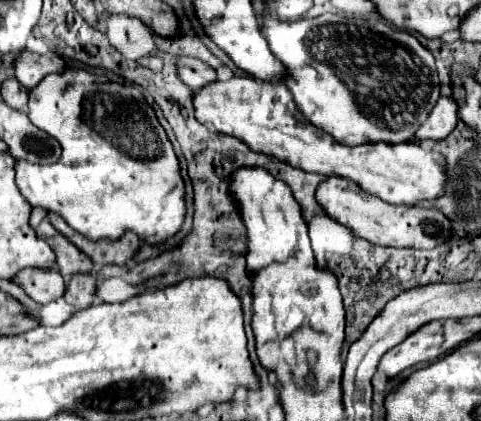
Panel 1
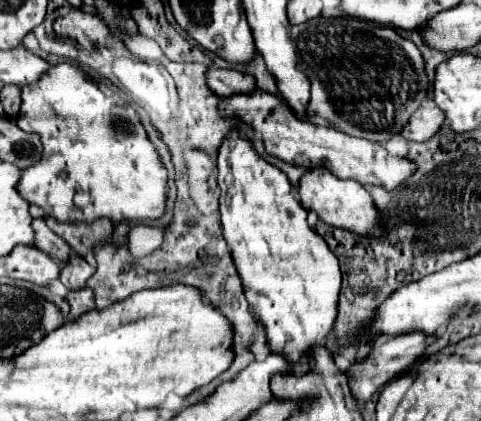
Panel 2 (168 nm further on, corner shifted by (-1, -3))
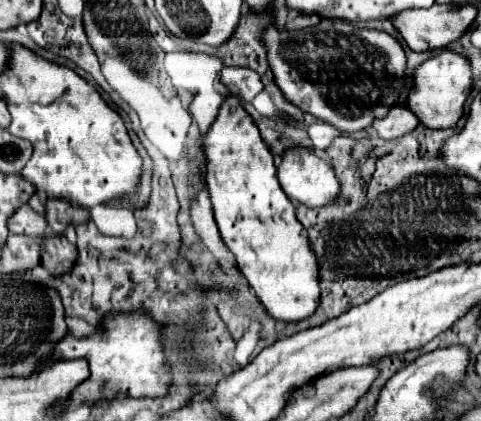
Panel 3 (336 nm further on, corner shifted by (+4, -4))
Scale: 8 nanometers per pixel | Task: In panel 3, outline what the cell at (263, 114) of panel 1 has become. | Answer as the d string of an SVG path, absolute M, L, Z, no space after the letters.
M224 68L222 70L222 84L230 86L234 84L240 90L240 98L244 98L244 102L252 102L252 98L256 94L262 92L262 80L258 76L258 72L250 70L250 68Z

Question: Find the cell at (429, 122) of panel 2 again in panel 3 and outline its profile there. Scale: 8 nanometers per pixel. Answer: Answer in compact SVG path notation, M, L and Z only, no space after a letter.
M394 104L390 108L390 112L384 118L374 120L374 130L380 138L384 140L392 140L398 136L404 136L406 132L412 132L418 126L418 118L404 106Z

